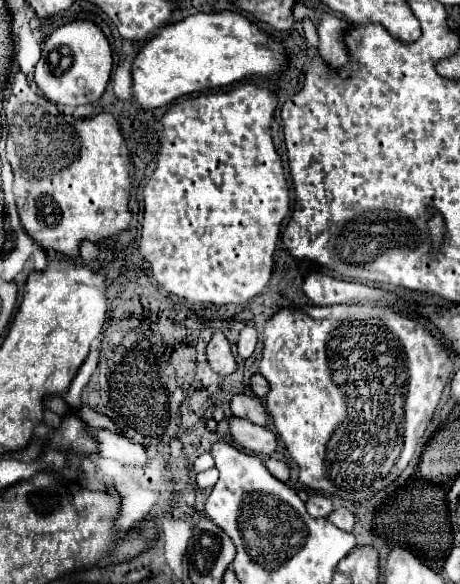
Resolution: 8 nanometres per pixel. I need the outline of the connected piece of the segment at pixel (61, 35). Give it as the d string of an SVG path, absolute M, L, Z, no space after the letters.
M70 21L54 29L46 39L42 57L34 69L34 83L54 103L72 107L94 103L108 85L112 63L112 49L102 29L92 21Z

